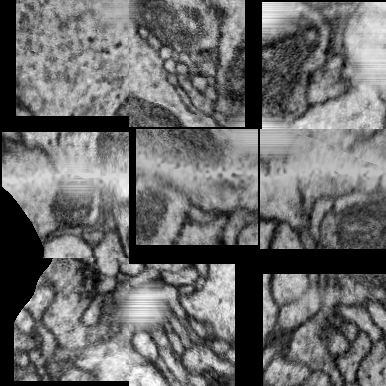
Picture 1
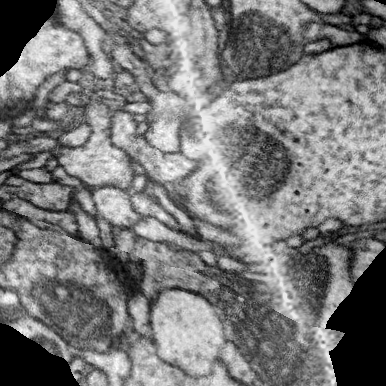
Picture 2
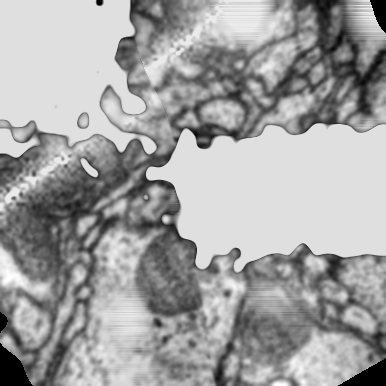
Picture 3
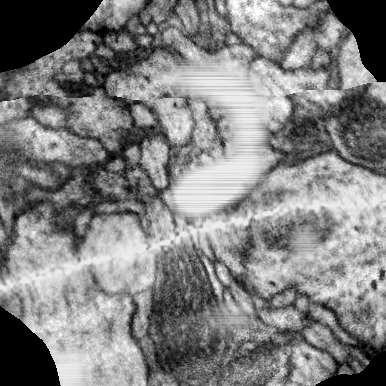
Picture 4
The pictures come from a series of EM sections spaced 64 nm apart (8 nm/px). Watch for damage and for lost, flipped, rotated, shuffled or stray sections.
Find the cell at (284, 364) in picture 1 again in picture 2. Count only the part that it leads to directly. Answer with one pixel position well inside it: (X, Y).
(53, 197)

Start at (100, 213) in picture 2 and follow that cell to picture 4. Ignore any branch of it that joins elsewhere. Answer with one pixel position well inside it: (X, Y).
(154, 147)

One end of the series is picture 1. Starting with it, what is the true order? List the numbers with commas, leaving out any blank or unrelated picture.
1, 2, 3, 4

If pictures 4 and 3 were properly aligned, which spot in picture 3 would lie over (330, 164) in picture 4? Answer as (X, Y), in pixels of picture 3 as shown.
(233, 294)

